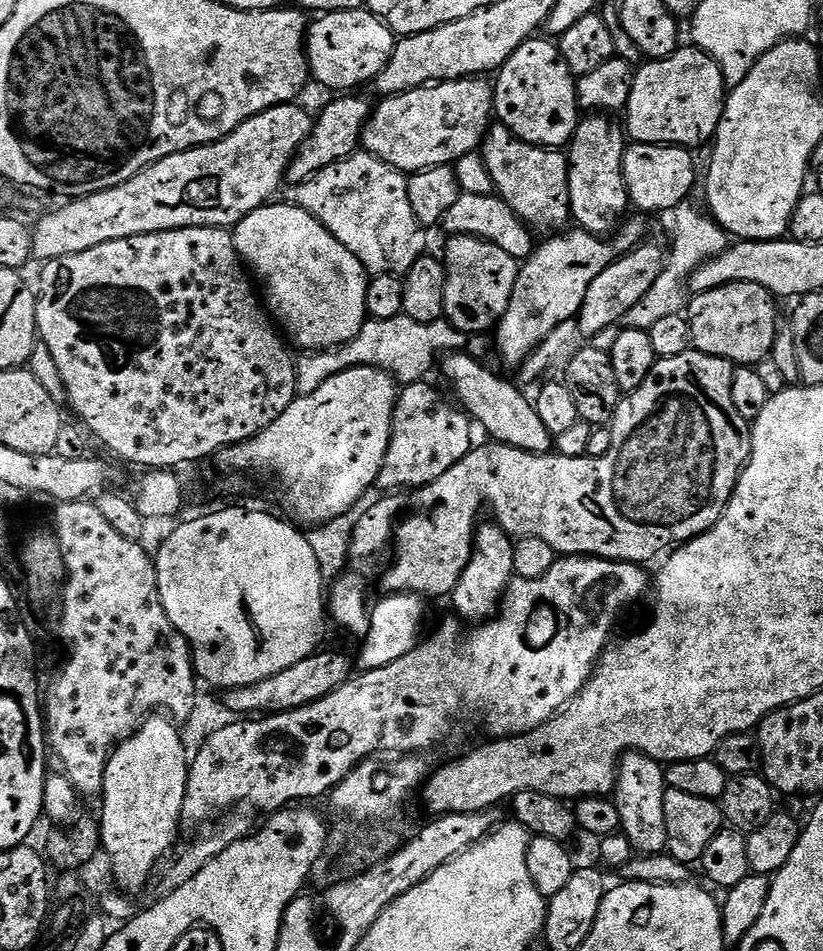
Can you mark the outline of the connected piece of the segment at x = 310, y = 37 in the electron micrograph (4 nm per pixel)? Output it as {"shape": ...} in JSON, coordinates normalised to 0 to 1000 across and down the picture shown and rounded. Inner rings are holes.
{"shape":[[[425,11],[424,13],[396,13],[385,16],[375,24],[372,39],[374,57],[374,75],[378,83],[384,84],[394,93],[405,93],[405,98],[418,99],[433,95],[436,88],[456,85],[457,79],[471,68],[471,62],[481,50],[482,39],[459,20],[453,13],[446,11]]]}

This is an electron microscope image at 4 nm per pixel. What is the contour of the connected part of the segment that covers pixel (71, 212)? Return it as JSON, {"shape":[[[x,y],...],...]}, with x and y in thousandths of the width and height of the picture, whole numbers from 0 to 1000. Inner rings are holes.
{"shape":[[[362,110],[326,114],[259,151],[207,162],[134,200],[74,213],[78,216],[69,223],[56,224],[41,236],[40,270],[57,275],[80,267],[100,267],[124,254],[217,240],[286,241],[294,229],[334,207],[330,205],[346,192],[361,157],[377,141],[380,119]]]}

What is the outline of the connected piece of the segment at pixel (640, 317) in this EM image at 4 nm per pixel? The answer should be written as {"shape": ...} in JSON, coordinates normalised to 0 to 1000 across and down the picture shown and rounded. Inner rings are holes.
{"shape":[[[832,212],[809,221],[804,225],[807,238],[817,247],[817,265],[810,266],[804,288],[800,288],[800,297],[790,301],[789,307],[780,312],[780,318],[761,330],[756,341],[758,345],[780,345],[790,346],[795,339],[801,339],[804,334],[827,331],[832,327],[834,317],[837,314],[836,293],[848,280],[872,267],[883,263],[887,256],[887,249],[859,222],[848,220],[841,216],[841,212]]]}

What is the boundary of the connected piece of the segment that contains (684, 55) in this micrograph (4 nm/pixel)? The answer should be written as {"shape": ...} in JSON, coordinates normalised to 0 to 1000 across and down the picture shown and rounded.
{"shape":[[[827,48],[819,57],[776,70],[761,115],[762,142],[775,151],[814,151],[837,158],[844,157],[844,151],[859,152],[869,144],[882,108],[882,89],[872,65],[852,50]]]}

